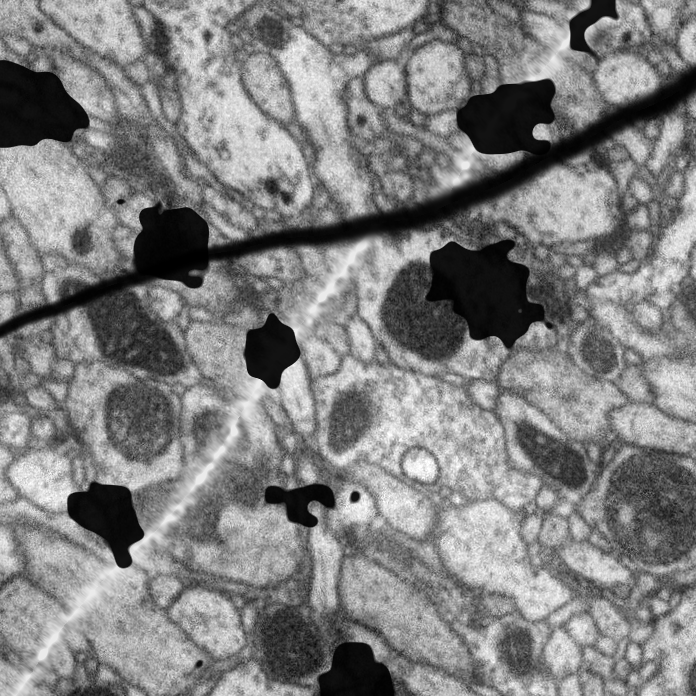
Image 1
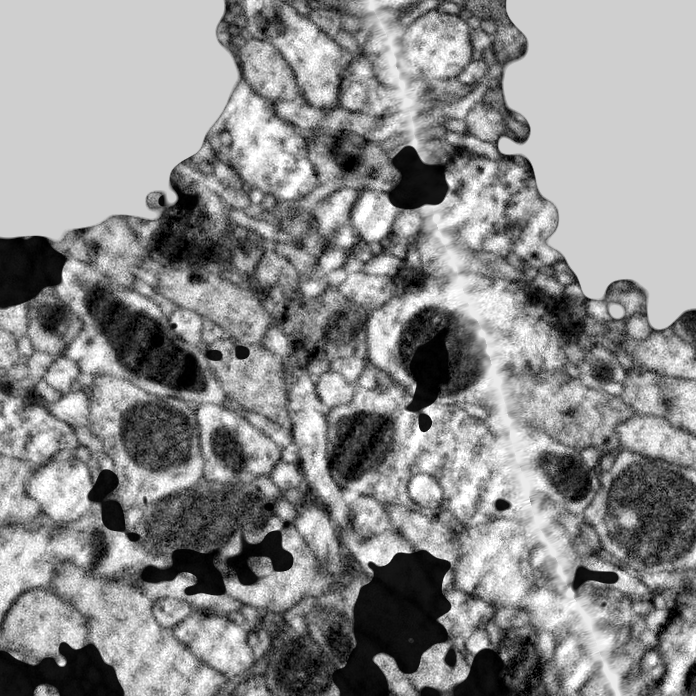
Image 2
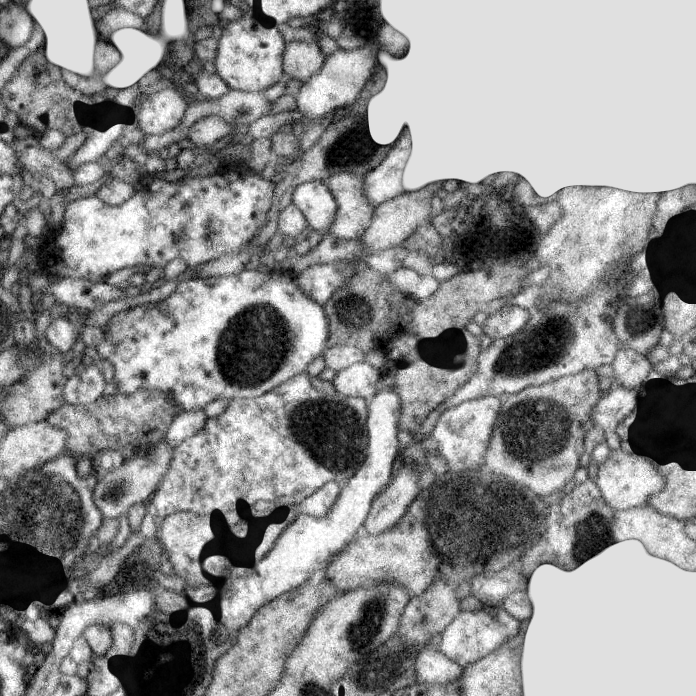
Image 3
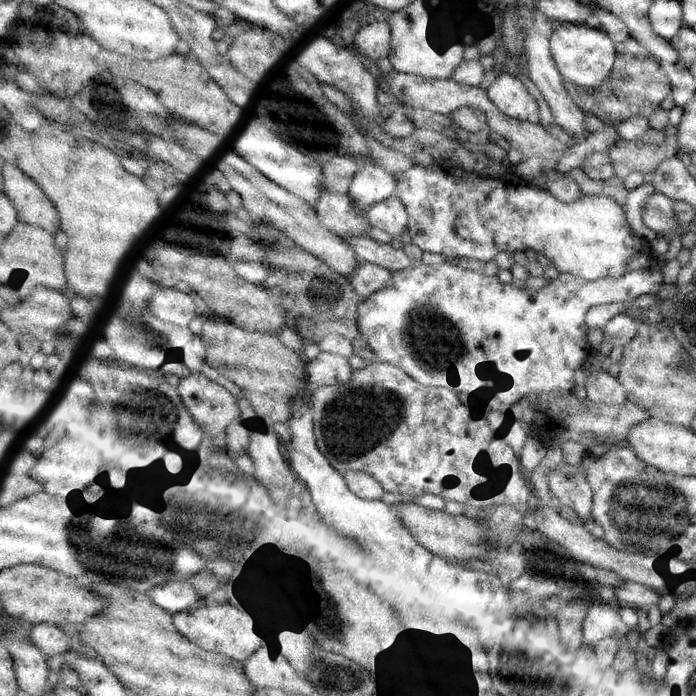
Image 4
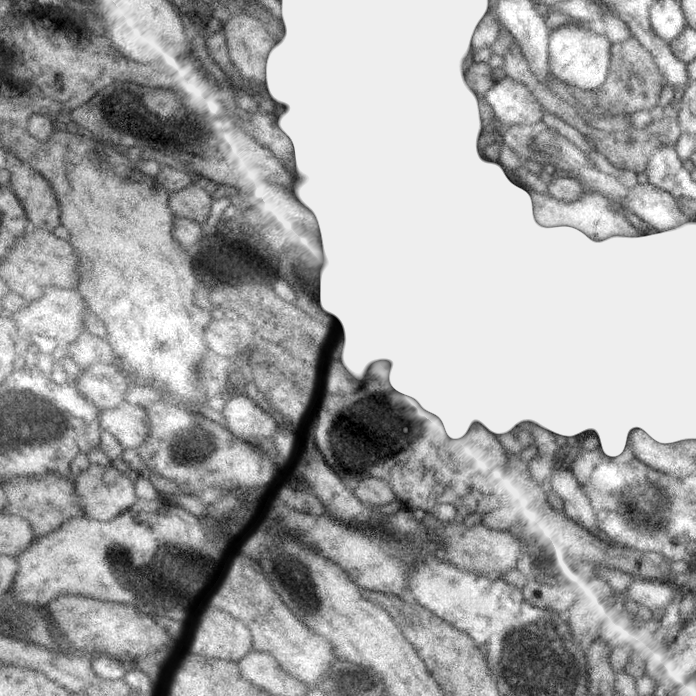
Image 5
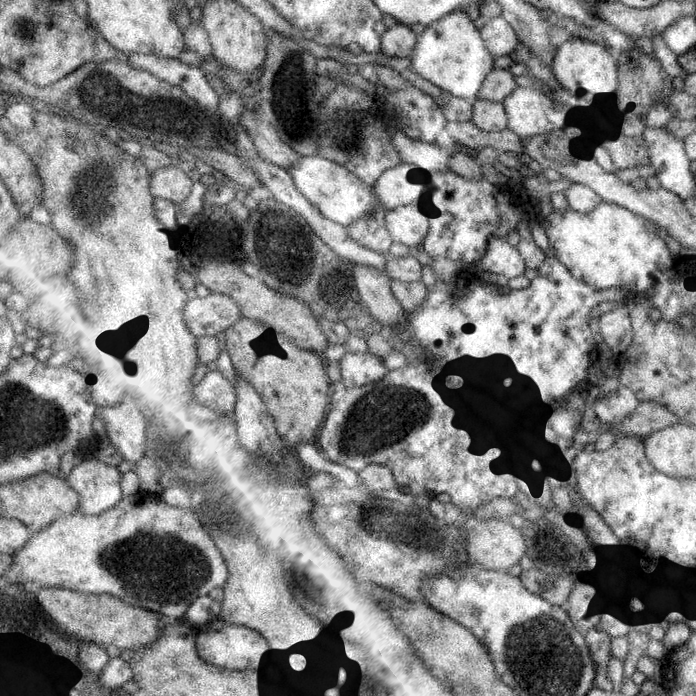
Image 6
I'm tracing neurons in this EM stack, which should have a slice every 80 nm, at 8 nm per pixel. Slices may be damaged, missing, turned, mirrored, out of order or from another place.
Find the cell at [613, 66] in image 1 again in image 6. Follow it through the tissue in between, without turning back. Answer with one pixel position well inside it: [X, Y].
[588, 69]

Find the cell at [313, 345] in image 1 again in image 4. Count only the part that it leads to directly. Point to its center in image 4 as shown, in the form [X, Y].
[328, 370]

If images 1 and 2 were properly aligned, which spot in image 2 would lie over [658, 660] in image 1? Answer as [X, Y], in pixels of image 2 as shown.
[652, 663]

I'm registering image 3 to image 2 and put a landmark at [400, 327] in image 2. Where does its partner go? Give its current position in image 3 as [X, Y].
[298, 320]

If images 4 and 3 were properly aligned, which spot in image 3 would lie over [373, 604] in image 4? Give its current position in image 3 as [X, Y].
[325, 606]

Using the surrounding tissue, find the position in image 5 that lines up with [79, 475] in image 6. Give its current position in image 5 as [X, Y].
[92, 481]

